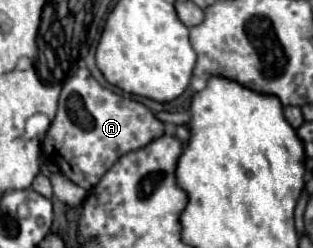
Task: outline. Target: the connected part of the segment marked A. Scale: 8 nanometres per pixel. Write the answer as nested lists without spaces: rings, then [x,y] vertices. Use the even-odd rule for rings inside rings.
[[[79,68],[79,72],[63,84],[57,116],[43,140],[43,154],[53,160],[71,182],[91,190],[123,154],[139,150],[163,134],[165,124],[145,104],[115,94],[101,86],[87,68]]]

